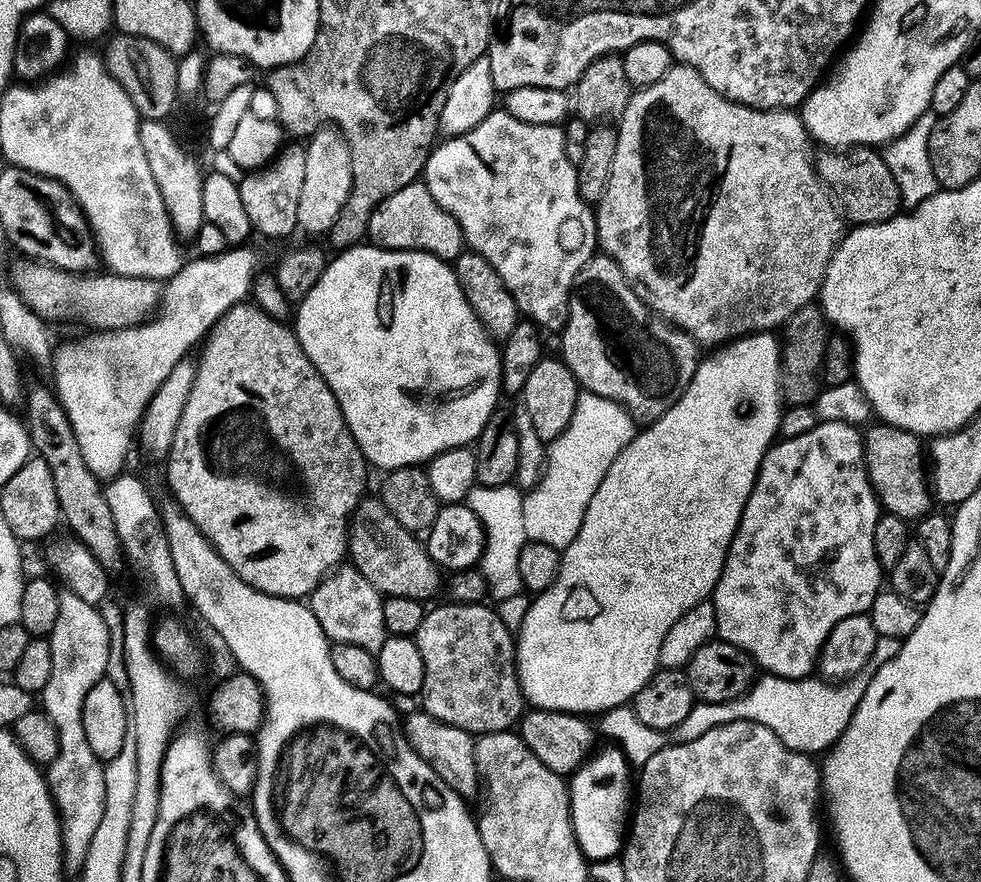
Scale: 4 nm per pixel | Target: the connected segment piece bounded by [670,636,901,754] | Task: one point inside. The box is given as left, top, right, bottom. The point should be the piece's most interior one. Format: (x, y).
(809, 715)

